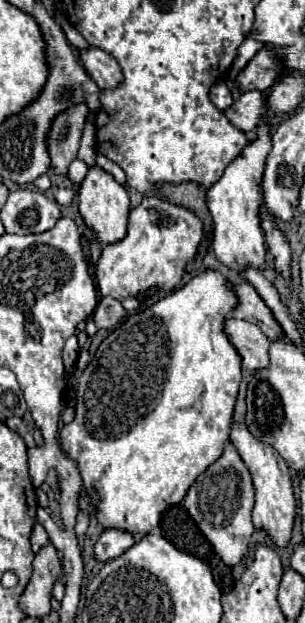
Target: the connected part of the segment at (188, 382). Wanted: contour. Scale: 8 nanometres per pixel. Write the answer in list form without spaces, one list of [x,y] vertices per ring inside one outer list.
[[[216,271],[200,273],[188,285],[184,285],[182,289],[178,289],[178,291],[170,293],[168,297],[160,299],[152,307],[130,315],[118,329],[114,329],[102,341],[96,355],[92,357],[92,361],[84,369],[84,373],[80,377],[78,391],[76,391],[76,417],[74,417],[72,423],[62,427],[60,447],[64,449],[64,453],[72,461],[76,461],[80,477],[82,477],[82,485],[84,485],[84,495],[94,497],[96,519],[104,529],[108,529],[108,527],[110,529],[120,529],[120,531],[128,531],[136,537],[138,535],[148,535],[150,529],[158,527],[158,523],[162,519],[162,513],[172,505],[182,503],[188,489],[198,479],[198,475],[202,475],[222,455],[224,443],[228,441],[228,435],[230,435],[232,411],[234,411],[234,403],[236,403],[236,395],[238,395],[238,385],[240,385],[240,379],[242,379],[240,355],[236,353],[236,349],[232,347],[232,343],[228,341],[228,337],[224,333],[224,319],[232,311],[232,305],[236,305],[236,297],[232,297],[232,293],[228,293],[226,279]]]

